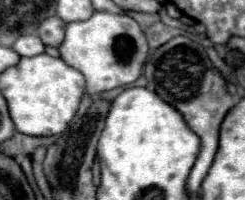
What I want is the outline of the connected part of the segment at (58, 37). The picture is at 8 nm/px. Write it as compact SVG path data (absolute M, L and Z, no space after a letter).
M49 17L47 21L43 21L43 25L39 25L37 35L45 45L59 47L65 39L65 21L61 21L59 17Z

